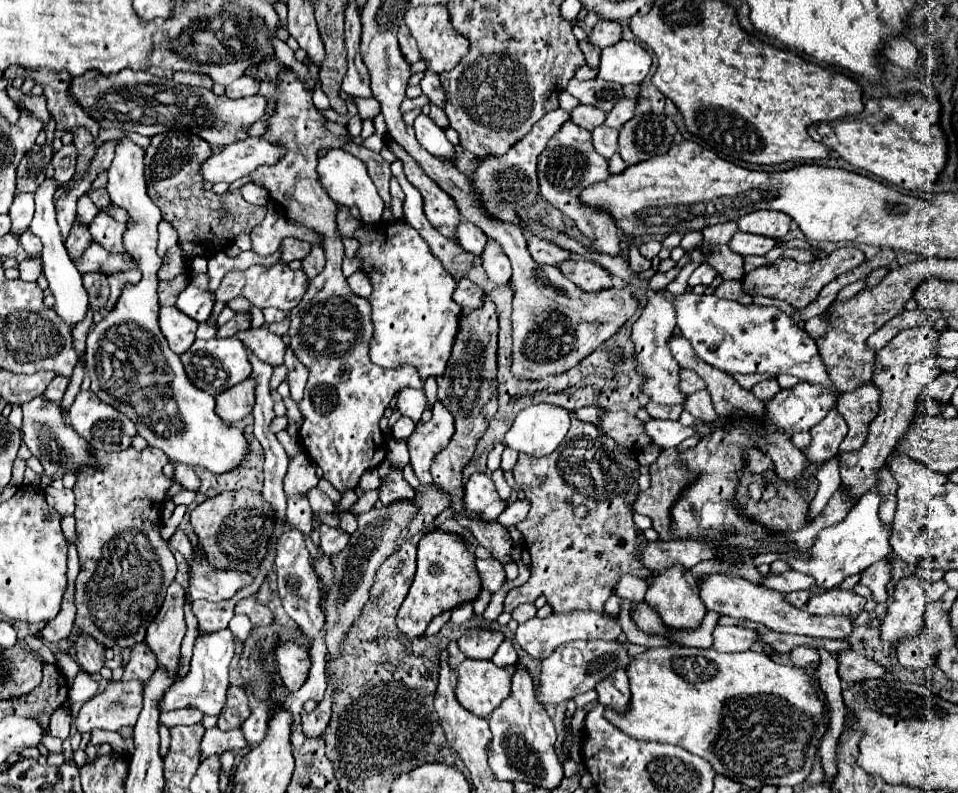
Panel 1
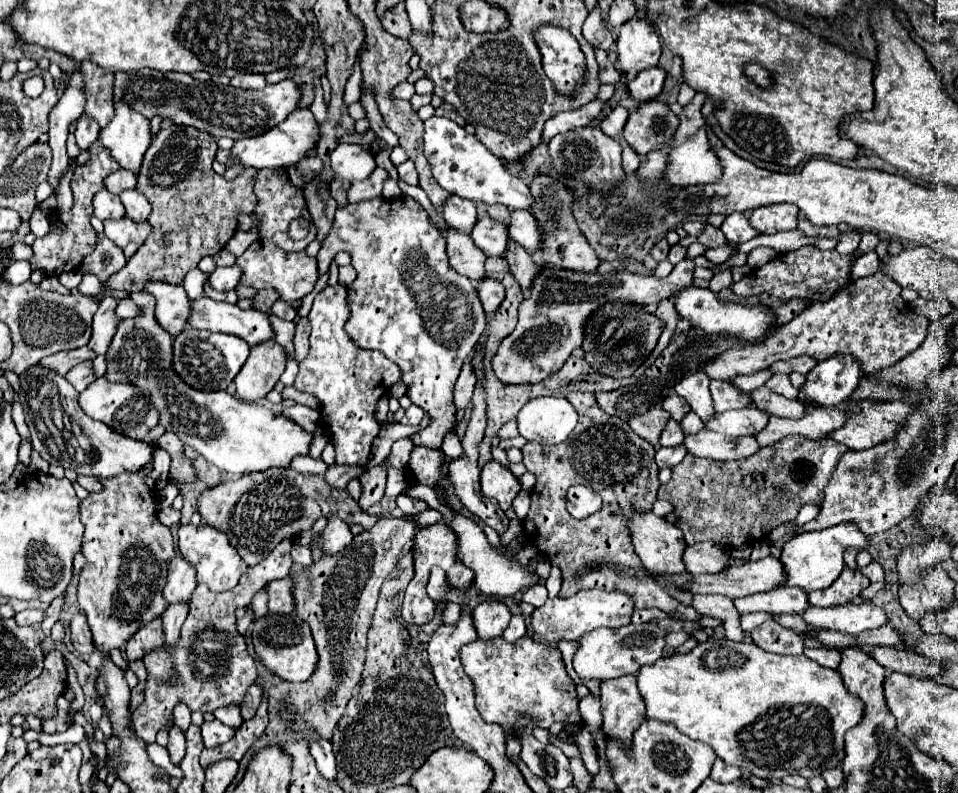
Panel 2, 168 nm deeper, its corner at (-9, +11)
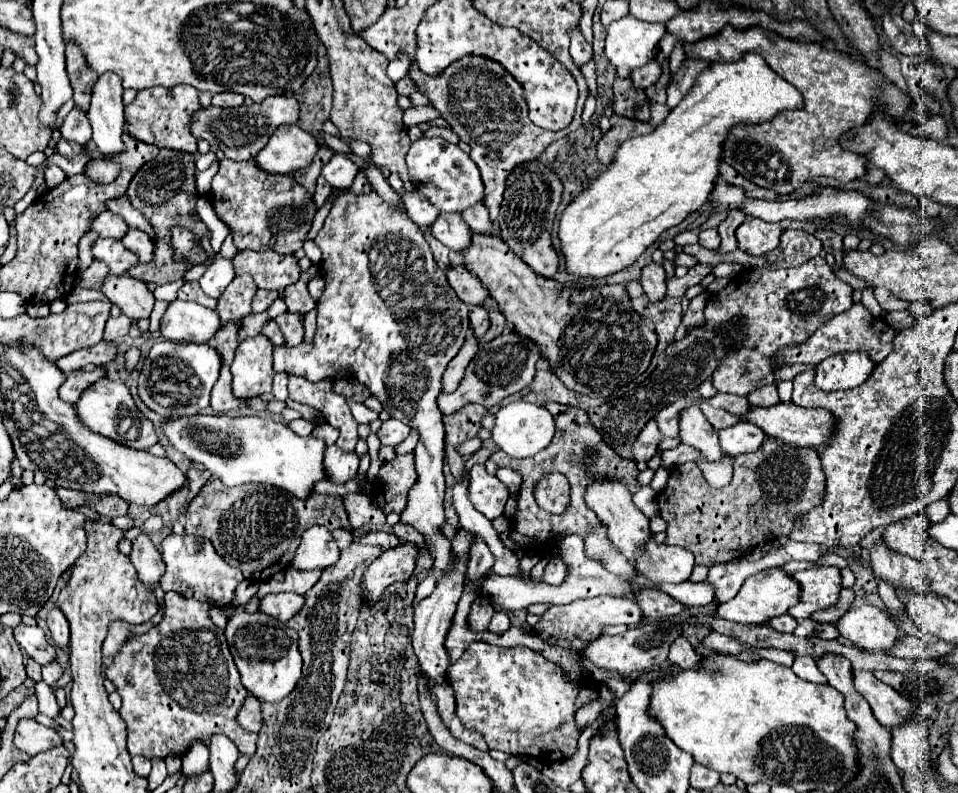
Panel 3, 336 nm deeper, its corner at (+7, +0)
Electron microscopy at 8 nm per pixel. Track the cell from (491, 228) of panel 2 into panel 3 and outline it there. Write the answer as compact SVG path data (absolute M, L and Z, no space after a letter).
M444 212L438 214L430 232L432 232L432 236L436 236L436 240L440 240L444 246L448 246L454 252L462 252L464 248L468 248L470 234L472 234L472 230L464 224L460 214L452 216L452 214L444 214Z

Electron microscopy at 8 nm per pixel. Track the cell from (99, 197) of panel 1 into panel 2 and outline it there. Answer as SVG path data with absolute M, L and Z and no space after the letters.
M126 189L118 197L120 197L128 217L132 217L134 221L146 221L148 219L152 207L150 207L150 203L146 201L146 197L142 193L138 193L136 189Z

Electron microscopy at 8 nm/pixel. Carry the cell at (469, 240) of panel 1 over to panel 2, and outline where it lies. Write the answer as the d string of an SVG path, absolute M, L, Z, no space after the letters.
M450 197L442 209L446 223L464 233L472 233L472 225L476 225L478 209L472 201L466 201L464 197Z

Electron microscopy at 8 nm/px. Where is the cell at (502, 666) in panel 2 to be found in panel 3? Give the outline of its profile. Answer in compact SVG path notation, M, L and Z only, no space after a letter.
M472 642L460 660L448 666L448 682L456 696L456 714L464 728L476 730L484 736L488 748L526 756L540 762L558 762L576 754L580 730L576 728L576 710L592 700L598 700L598 688L572 682L564 676L562 668L546 660L540 652L526 646L500 648L486 642Z

